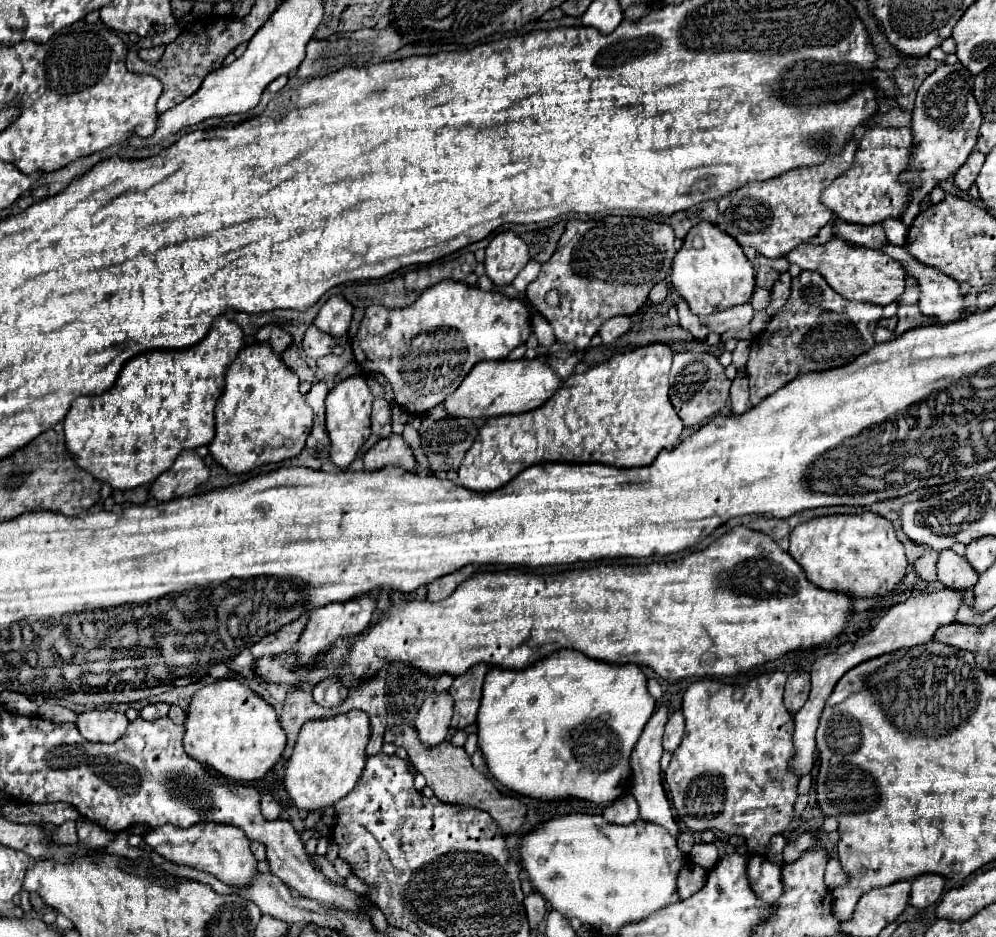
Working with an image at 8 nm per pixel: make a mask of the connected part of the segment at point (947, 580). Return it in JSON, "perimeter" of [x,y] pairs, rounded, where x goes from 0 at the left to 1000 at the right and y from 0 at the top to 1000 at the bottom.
{"perimeter":[[[946,587],[940,600],[940,615],[950,628],[972,630],[982,621],[980,608],[972,602],[968,593],[962,593],[956,587]]]}

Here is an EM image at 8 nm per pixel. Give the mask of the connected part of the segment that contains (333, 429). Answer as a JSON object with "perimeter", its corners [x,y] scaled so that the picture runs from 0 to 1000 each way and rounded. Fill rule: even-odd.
{"perimeter":[[[363,399],[349,401],[341,406],[327,423],[327,459],[333,470],[333,493],[341,499],[347,499],[355,489],[361,476],[371,465],[371,440],[376,423]]]}

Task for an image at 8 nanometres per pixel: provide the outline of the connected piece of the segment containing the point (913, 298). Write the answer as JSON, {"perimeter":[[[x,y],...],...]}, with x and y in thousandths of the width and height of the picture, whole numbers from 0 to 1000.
{"perimeter":[[[912,295],[912,299],[910,299],[910,312],[902,320],[902,324],[920,324],[920,322],[922,322],[922,303],[920,303],[920,299],[916,299]]]}

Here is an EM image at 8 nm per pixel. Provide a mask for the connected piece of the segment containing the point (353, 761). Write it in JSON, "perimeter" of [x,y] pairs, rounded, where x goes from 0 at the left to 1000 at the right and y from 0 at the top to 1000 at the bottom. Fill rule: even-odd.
{"perimeter":[[[351,758],[347,762],[307,771],[299,783],[285,824],[285,839],[295,860],[299,864],[315,867],[331,862],[345,852],[365,822],[369,788],[371,771],[363,758]]]}

